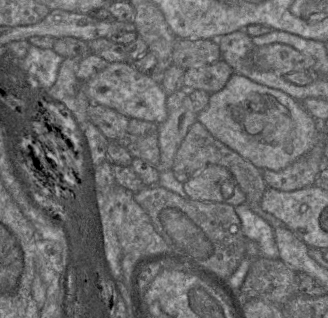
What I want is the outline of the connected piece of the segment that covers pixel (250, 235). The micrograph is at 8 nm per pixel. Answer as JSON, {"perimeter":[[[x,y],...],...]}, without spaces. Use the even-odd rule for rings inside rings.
{"perimeter":[[[243,203],[234,206],[235,212],[241,221],[244,236],[249,241],[254,241],[260,249],[260,256],[270,259],[279,258],[278,248],[274,237],[274,228],[249,206]]]}

